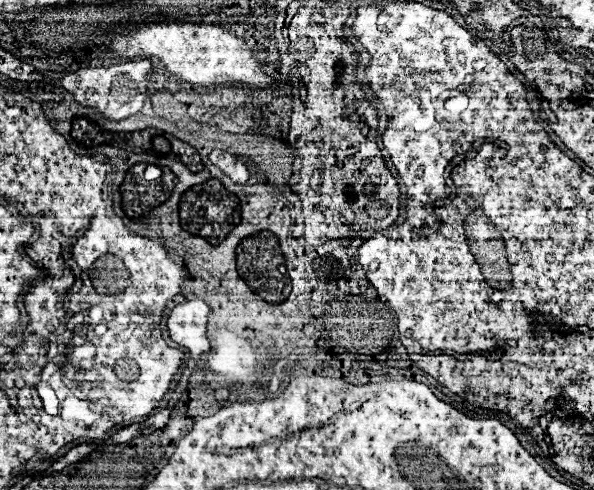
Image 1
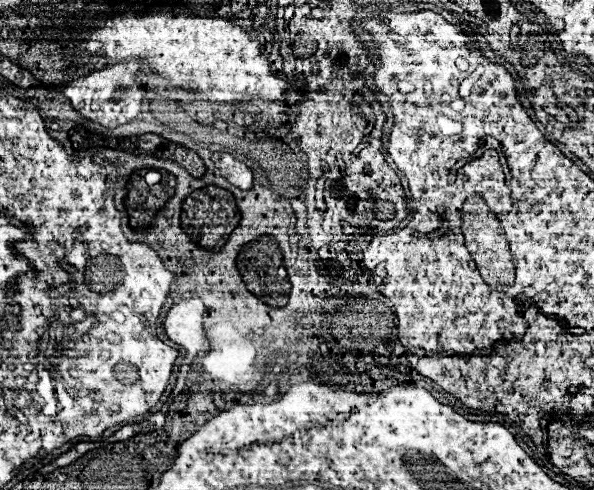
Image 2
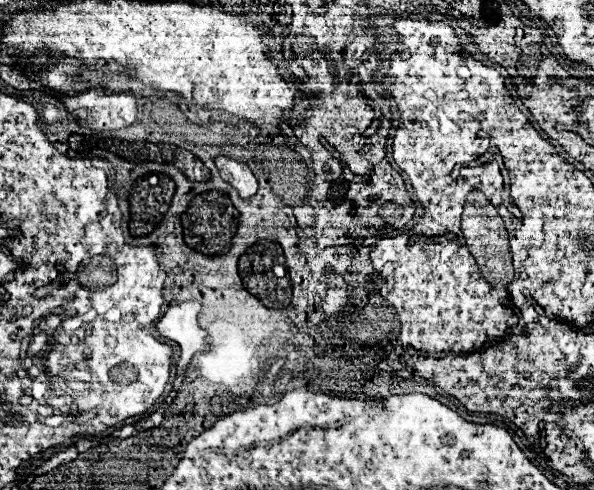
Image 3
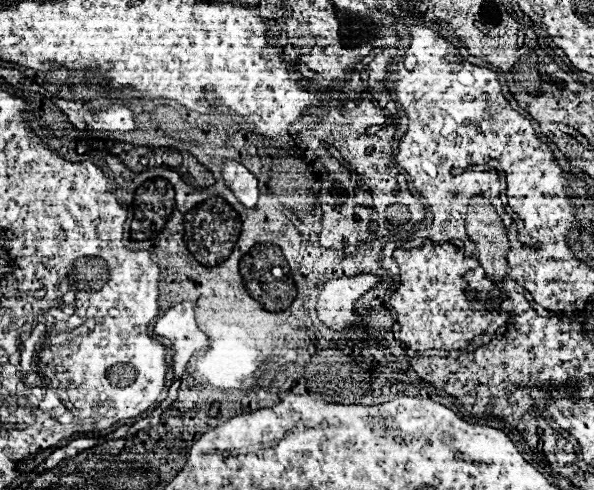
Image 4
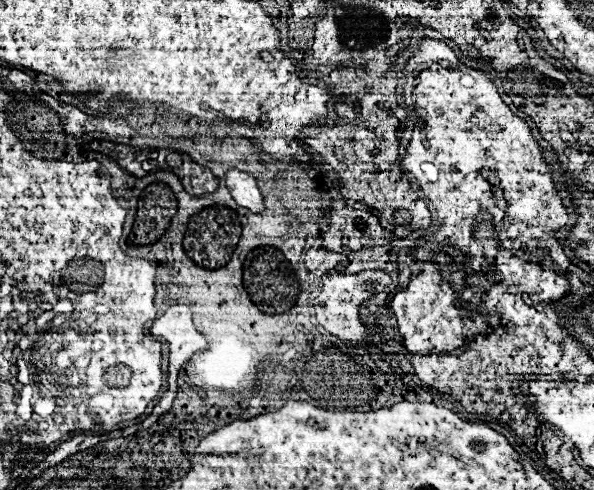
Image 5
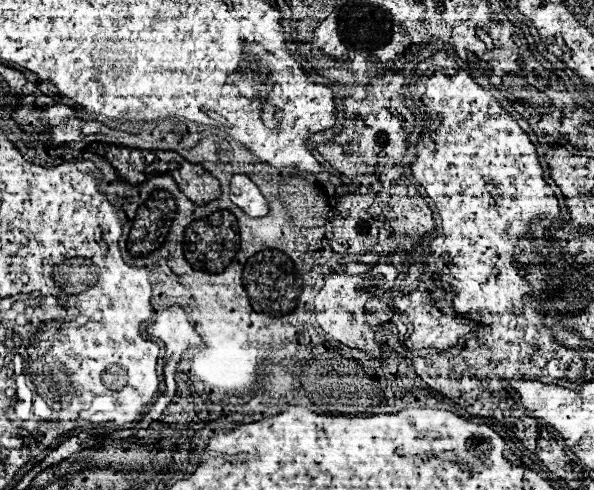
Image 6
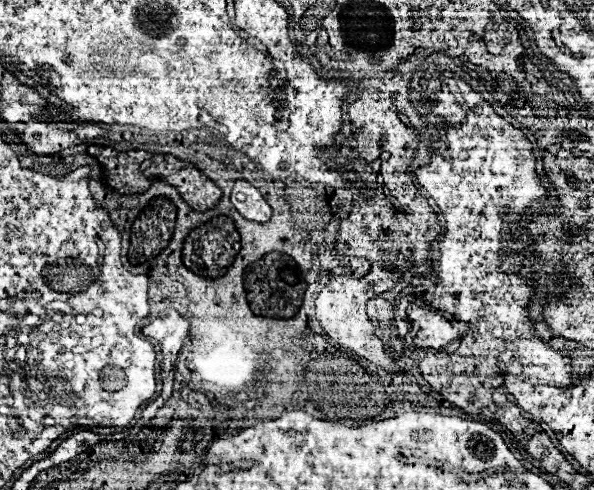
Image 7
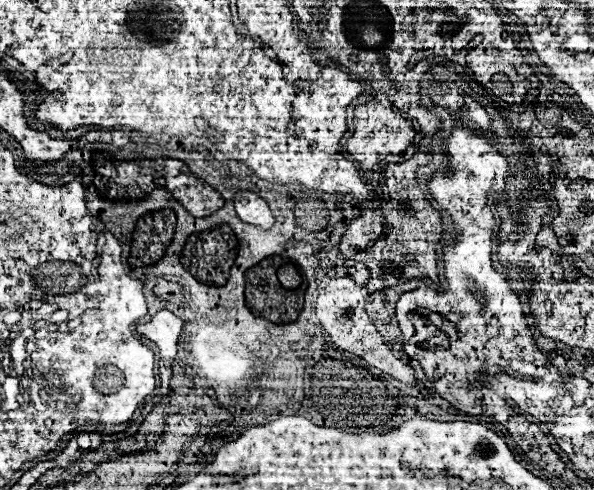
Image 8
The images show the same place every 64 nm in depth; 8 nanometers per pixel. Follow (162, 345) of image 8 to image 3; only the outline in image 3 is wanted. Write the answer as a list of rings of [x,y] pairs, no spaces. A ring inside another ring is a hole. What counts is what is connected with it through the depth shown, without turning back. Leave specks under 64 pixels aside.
[[[188,300],[170,306],[156,324],[160,336],[174,340],[180,346],[180,360],[176,364],[180,370],[182,364],[190,360],[198,350],[208,350],[206,332],[198,326],[198,312],[200,312],[200,302]]]

